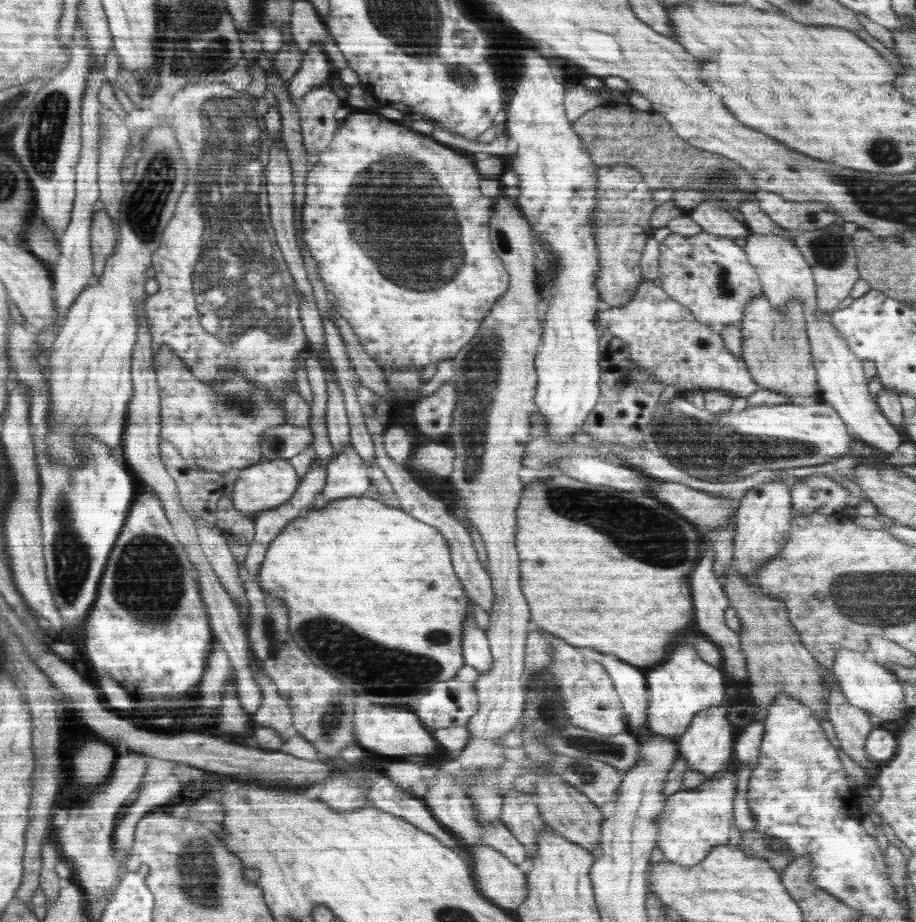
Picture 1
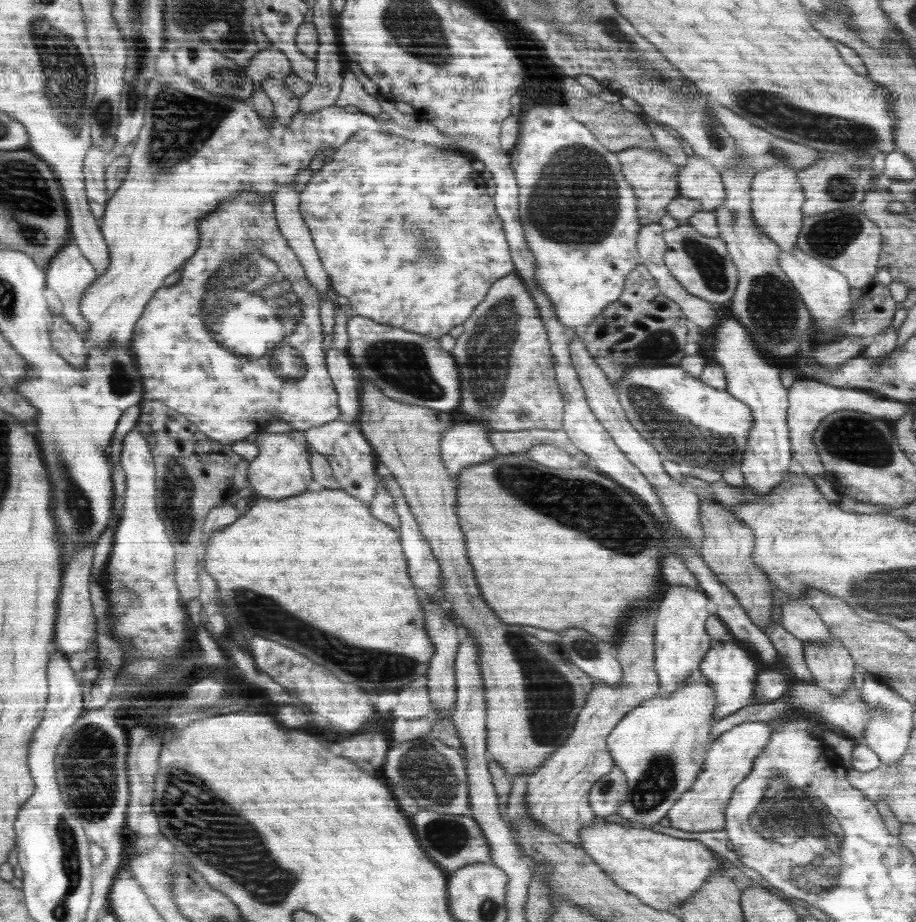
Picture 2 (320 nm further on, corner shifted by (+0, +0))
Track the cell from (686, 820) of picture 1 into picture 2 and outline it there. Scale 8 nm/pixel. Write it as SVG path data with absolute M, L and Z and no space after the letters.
M748 721L726 730L710 746L704 768L698 773L696 782L684 793L669 812L671 826L688 832L706 832L725 828L725 810L733 790L752 770L754 759L770 743L770 733L774 730L765 722Z

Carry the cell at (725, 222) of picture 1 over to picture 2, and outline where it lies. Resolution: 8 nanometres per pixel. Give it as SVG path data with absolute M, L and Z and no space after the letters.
M690 153L686 166L680 170L680 195L690 199L696 199L701 202L702 211L716 211L726 200L726 190L721 180L721 175L717 168L712 166L708 160L698 158L698 156Z

